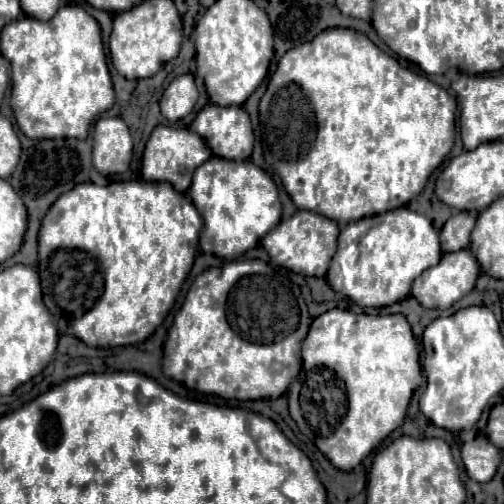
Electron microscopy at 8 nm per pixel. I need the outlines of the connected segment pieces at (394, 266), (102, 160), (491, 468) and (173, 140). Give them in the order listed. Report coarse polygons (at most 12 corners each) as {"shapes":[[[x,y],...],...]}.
{"shapes":[[[407,206],[350,222],[328,284],[358,306],[408,298],[442,258]],[[122,118],[94,126],[96,170],[122,174],[132,160],[132,136]],[[484,434],[464,442],[462,462],[472,480],[490,482],[500,450]],[[156,126],[142,156],[146,182],[186,192],[208,144],[186,128]]]}

